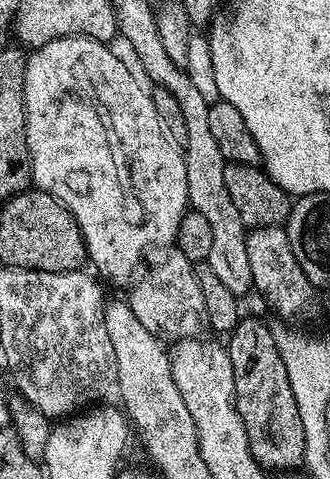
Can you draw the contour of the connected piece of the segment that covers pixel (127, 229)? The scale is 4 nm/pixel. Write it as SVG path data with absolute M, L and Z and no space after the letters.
M61 38L37 47L26 59L24 72L24 108L26 109L26 135L28 136L28 152L30 153L30 177L33 185L46 194L51 194L76 220L86 245L86 257L99 270L103 279L115 278L122 282L125 278L135 277L134 269L142 262L148 246L166 246L175 241L181 218L188 211L188 172L186 156L179 147L164 136L160 128L160 120L156 117L156 104L152 104L150 90L142 87L143 79L133 74L105 42L97 42L91 38Z

